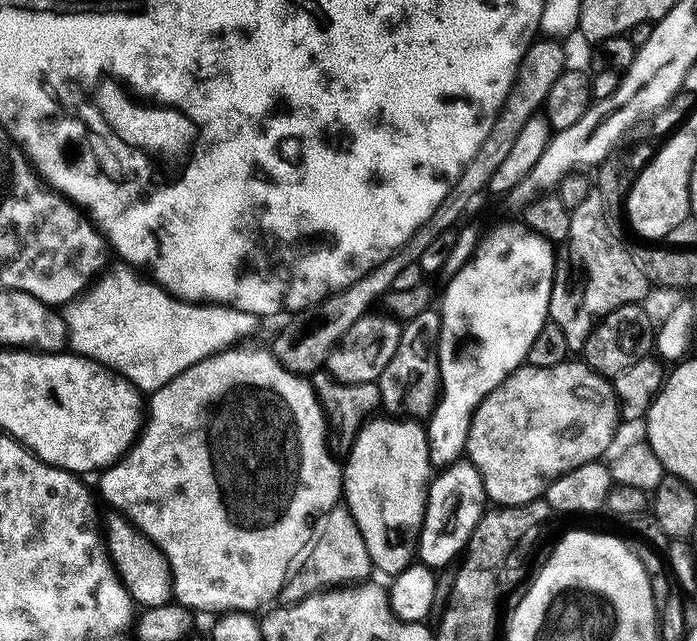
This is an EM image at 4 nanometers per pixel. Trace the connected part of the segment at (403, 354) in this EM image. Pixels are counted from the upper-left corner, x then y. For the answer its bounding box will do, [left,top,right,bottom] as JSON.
[378,307,440,418]

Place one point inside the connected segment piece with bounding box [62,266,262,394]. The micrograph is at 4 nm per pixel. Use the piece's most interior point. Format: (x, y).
(125, 316)

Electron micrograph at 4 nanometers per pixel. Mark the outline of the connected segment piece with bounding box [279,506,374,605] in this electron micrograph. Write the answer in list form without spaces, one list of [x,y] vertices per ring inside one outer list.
[[[337,506],[323,512],[313,524],[312,543],[307,550],[298,554],[296,563],[288,574],[288,581],[282,586],[279,599],[285,605],[301,604],[315,592],[367,581],[371,577],[368,575],[373,575],[373,572],[370,550],[366,550],[366,542],[362,542],[362,530],[358,530],[358,522],[354,522],[347,507]]]

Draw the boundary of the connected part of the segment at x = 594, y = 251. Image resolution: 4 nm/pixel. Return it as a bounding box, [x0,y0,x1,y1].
[548,206,650,354]

